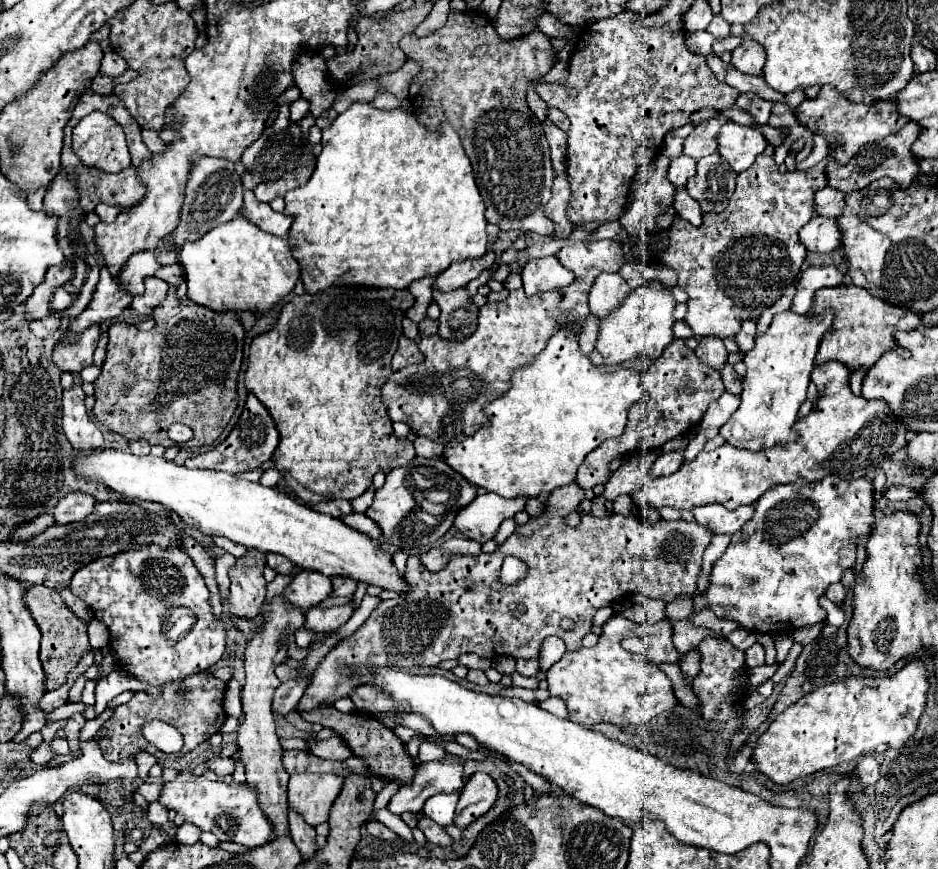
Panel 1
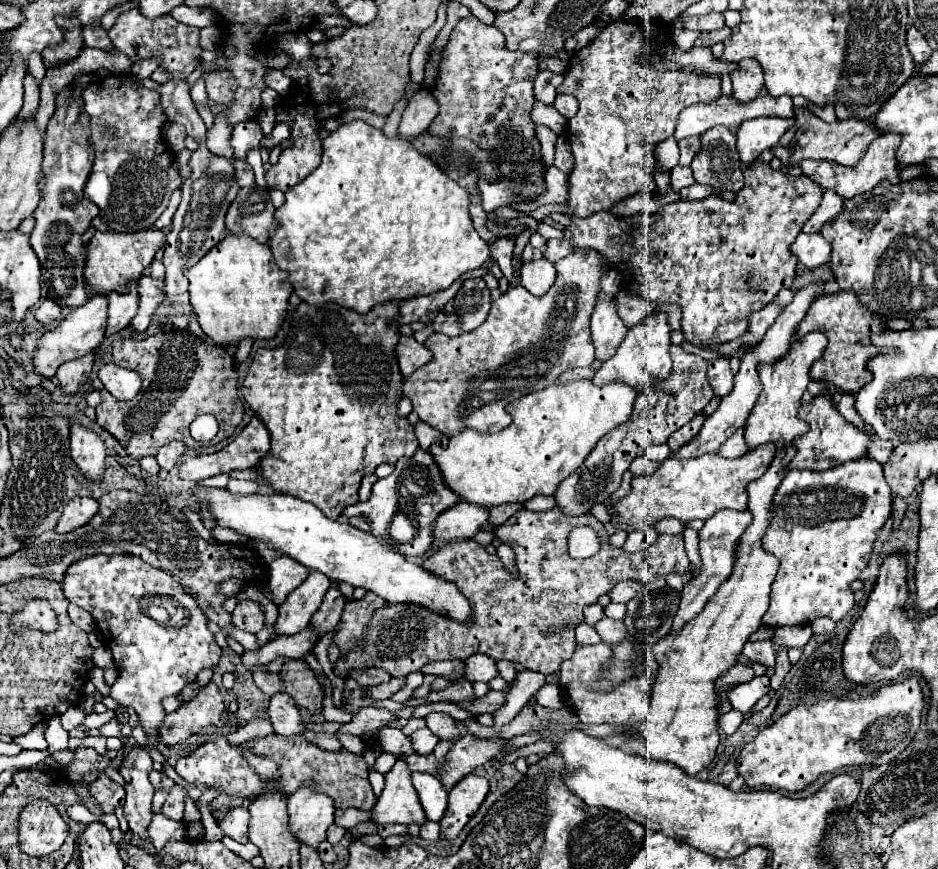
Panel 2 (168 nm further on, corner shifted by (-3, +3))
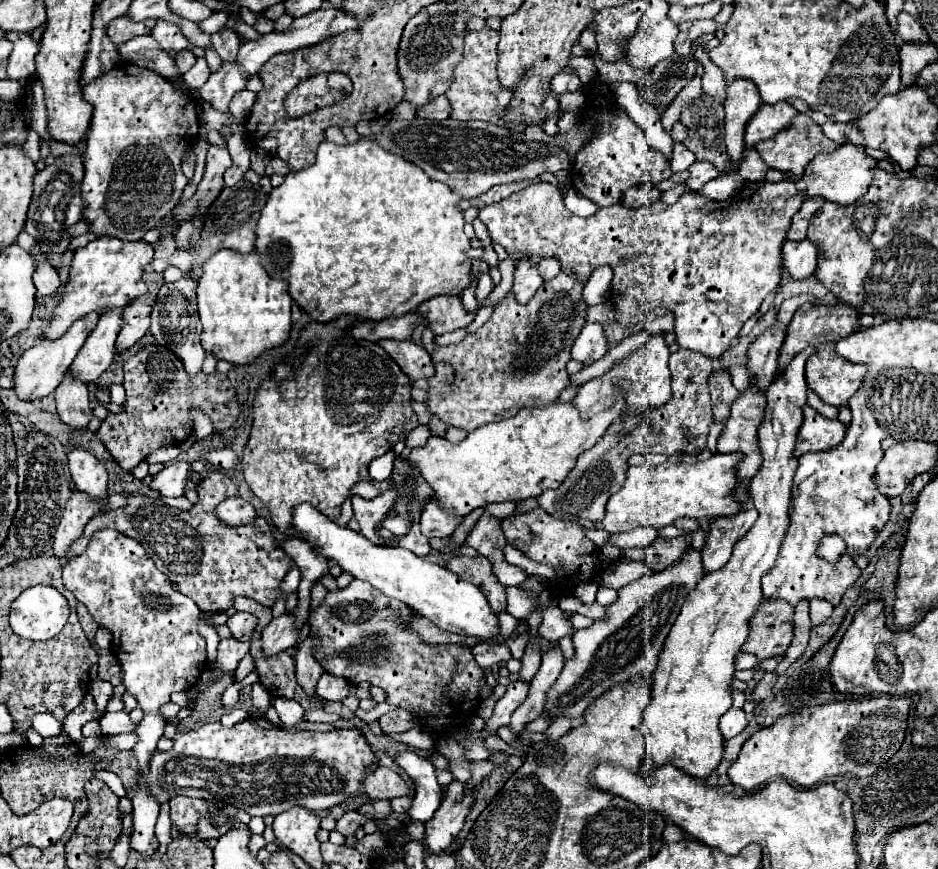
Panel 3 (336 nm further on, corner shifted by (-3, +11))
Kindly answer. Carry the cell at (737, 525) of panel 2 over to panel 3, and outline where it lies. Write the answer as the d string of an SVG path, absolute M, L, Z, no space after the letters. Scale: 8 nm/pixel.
M746 509L732 517L718 517L710 525L710 537L706 539L706 545L702 551L702 561L706 571L716 571L726 565L728 557L732 555L734 543L740 537L744 537L744 533L748 533L756 517L758 517L756 509Z

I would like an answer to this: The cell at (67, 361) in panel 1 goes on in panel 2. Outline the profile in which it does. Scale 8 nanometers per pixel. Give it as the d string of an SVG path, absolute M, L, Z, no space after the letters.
M94 351L60 365L60 369L56 371L56 381L62 387L62 391L76 393L78 387L82 387L84 381L88 379L92 365L94 365Z

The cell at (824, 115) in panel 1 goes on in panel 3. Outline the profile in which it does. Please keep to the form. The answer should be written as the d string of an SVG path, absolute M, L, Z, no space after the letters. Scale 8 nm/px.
M798 115L788 129L784 129L782 133L778 133L776 137L772 137L768 141L760 141L760 145L754 145L754 149L760 153L766 167L778 169L782 173L792 173L794 177L800 177L804 173L804 165L808 165L808 161L812 161L812 157L816 153L832 151L836 147L838 145L832 139L828 139L822 133L822 129L816 123L812 123L812 119L808 115Z

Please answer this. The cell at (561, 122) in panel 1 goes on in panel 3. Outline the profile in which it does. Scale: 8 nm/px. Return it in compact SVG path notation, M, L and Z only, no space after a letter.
M564 69L558 75L554 75L554 79L552 79L552 93L554 95L566 93L566 91L576 91L580 87L582 87L582 83L572 69Z

